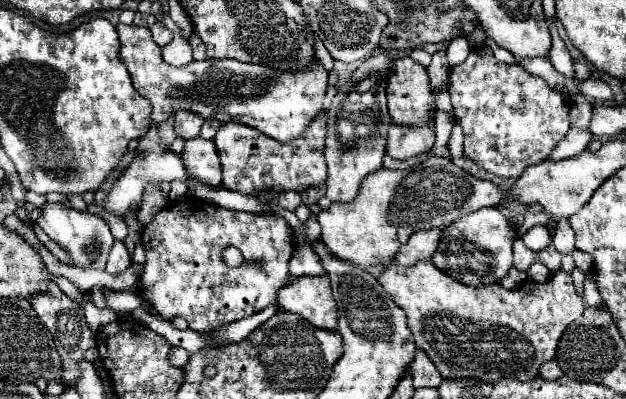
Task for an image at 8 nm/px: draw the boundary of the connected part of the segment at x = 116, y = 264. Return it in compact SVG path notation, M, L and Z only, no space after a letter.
M114 241L114 247L112 247L108 263L106 263L106 271L112 273L112 275L118 275L128 267L132 267L130 251L126 249L126 245L122 241Z

